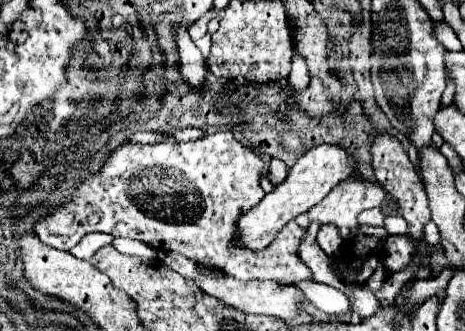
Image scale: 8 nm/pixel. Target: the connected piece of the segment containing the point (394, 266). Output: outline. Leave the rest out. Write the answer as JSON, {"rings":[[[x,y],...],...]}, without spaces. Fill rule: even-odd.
{"rings":[[[408,235],[388,237],[384,243],[384,255],[386,255],[384,267],[388,267],[390,273],[396,273],[412,261],[412,253],[414,253],[414,243]]]}

